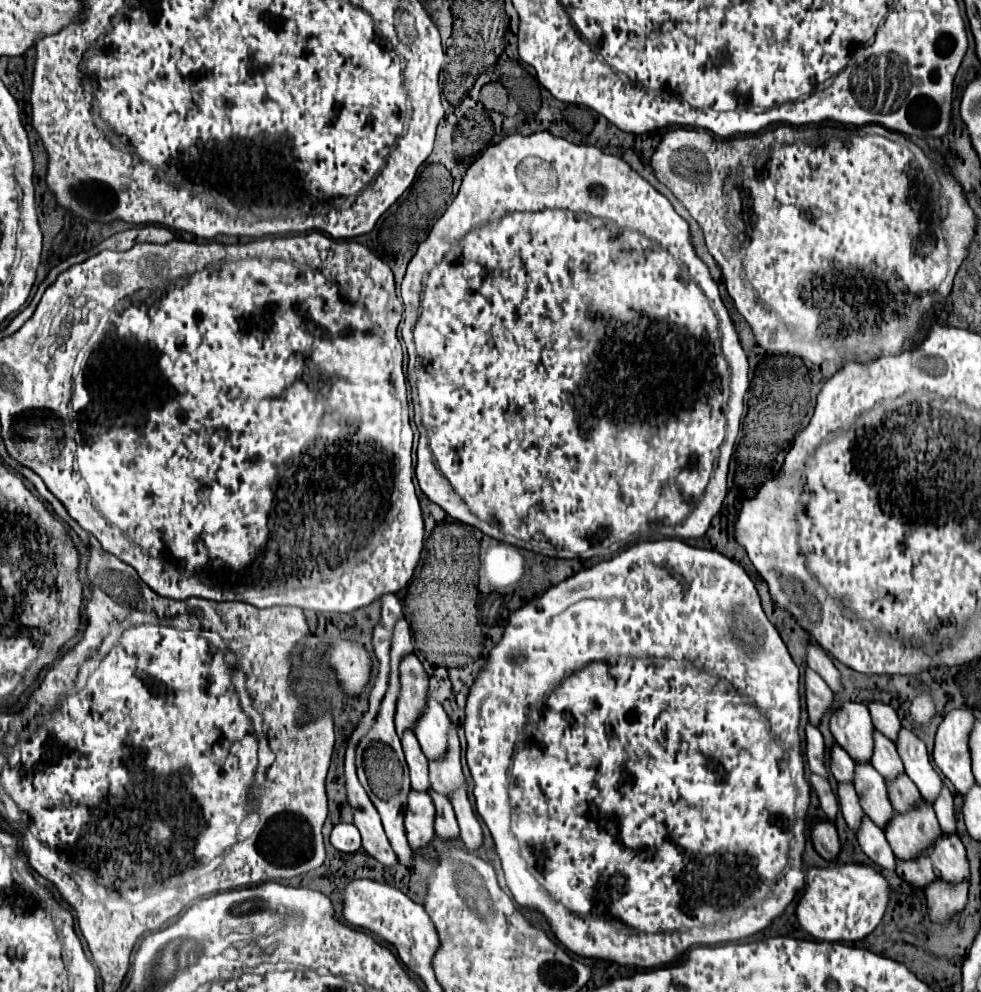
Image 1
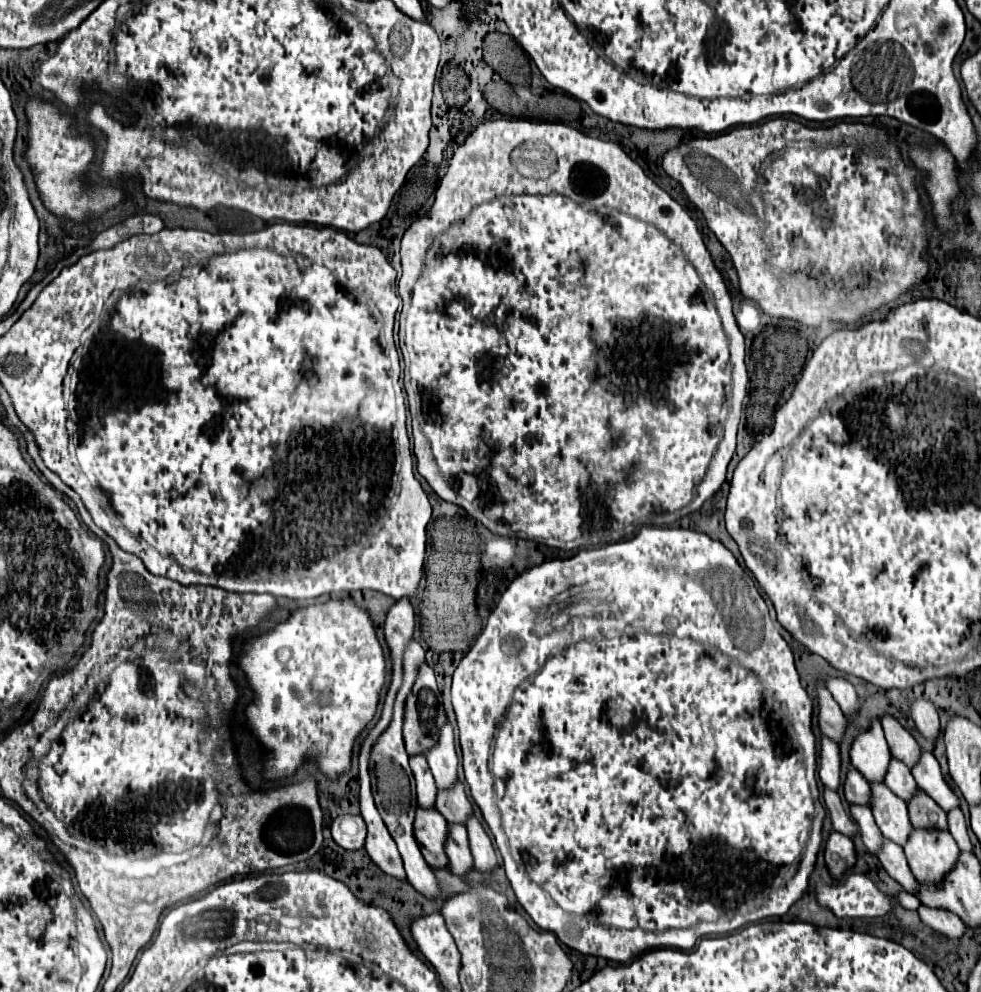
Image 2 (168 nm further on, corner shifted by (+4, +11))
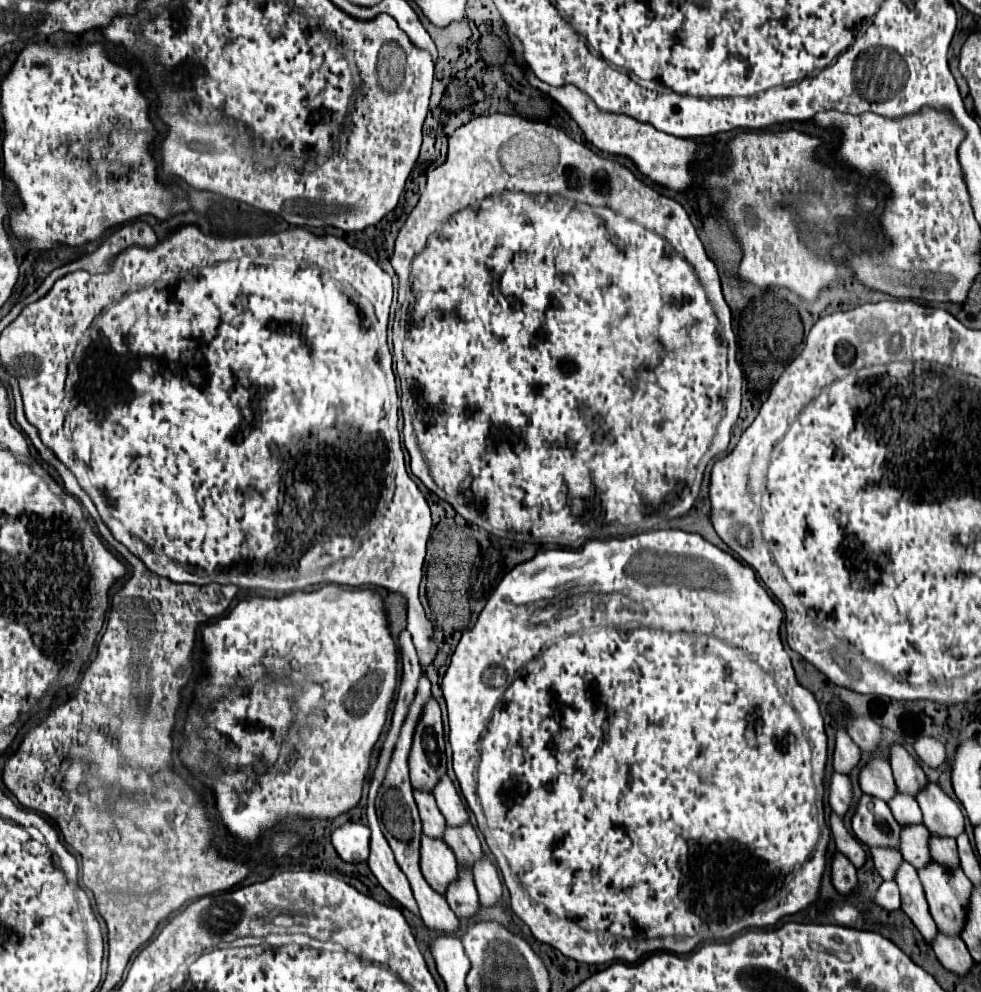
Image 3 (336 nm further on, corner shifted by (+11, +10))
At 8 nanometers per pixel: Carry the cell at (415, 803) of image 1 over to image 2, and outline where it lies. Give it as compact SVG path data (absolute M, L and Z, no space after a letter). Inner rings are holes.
M417 809L415 837L431 869L445 869L449 865L447 855L443 853L443 841L447 841L447 821L437 809Z

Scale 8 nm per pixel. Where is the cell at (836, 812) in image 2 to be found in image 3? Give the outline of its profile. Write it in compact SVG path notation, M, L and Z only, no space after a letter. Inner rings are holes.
M834 812L830 814L830 830L832 830L832 838L836 842L836 848L842 854L846 854L856 868L860 868L866 862L866 852L860 846L860 842L852 834L848 834L842 818L838 814L834 814Z

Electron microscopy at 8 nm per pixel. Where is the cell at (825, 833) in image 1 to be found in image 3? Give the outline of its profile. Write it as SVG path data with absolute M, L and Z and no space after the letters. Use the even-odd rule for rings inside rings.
M834 852L832 866L830 866L830 876L832 876L834 888L840 894L848 894L856 886L856 868L842 852Z

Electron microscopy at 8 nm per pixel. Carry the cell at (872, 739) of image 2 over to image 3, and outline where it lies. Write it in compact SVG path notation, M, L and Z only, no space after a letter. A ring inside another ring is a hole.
M872 756L858 774L858 782L864 794L872 794L884 802L896 794L896 784L892 778L890 764L882 756Z

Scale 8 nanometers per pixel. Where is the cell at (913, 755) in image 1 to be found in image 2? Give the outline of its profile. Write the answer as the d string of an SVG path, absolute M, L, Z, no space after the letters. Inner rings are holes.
M929 751L921 753L921 759L915 765L915 769L911 769L911 773L913 773L919 789L923 789L939 807L943 807L945 811L959 807L959 797L945 783L943 775L941 775L941 767Z

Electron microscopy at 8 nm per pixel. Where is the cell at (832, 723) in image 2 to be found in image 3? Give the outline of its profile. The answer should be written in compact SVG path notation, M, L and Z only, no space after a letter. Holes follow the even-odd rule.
M844 728L836 730L836 740L834 740L834 756L832 756L832 766L840 770L842 774L850 774L850 770L858 764L860 760L860 748L848 738Z

